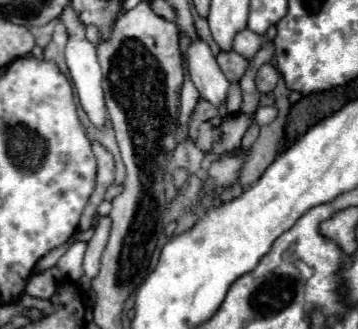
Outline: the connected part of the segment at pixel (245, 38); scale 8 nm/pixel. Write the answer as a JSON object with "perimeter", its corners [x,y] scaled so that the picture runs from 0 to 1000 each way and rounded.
{"perimeter":[[[684,85],[684,91],[673,91],[673,97],[656,103],[645,146],[656,158],[668,158],[673,170],[684,170],[684,176],[701,182],[712,170],[712,158],[729,146],[729,134],[735,134],[735,109],[723,109],[723,103],[701,97],[696,85]]]}

